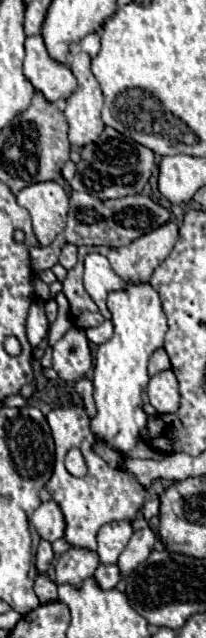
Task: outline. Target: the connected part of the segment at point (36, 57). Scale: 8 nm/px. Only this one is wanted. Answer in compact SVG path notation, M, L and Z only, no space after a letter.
M40 35L26 39L24 77L32 83L36 93L40 93L50 103L68 99L78 87L68 65L58 65L56 61L50 61L50 55L46 53Z

